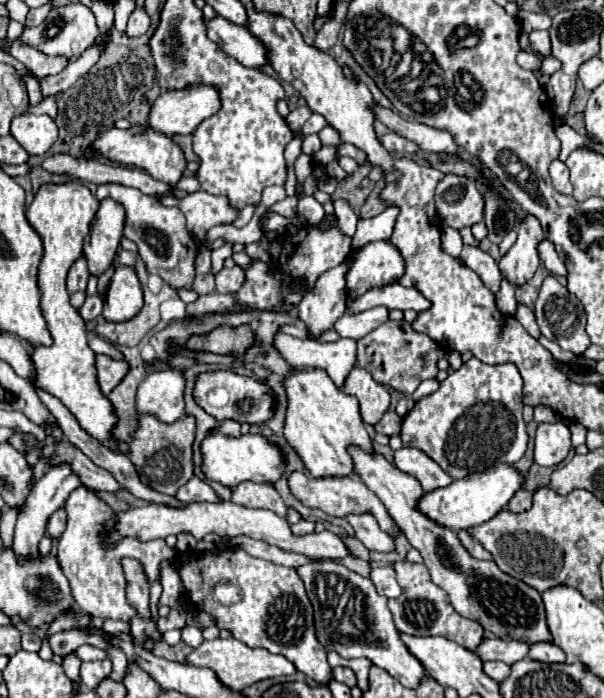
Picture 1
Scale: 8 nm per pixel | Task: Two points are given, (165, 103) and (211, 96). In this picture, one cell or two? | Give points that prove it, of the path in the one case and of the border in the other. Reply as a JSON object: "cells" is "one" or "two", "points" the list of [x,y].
{"cells":"one","points":[[188,98]]}

